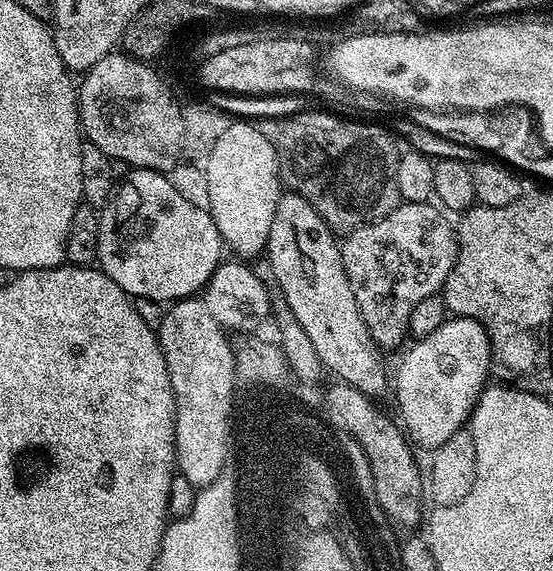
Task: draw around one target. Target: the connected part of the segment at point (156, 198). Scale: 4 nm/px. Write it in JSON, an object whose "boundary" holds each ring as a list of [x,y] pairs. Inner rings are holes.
{"boundary":[[[137,169],[132,172],[130,179],[125,179],[116,184],[109,200],[105,202],[105,206],[99,211],[99,249],[97,250],[96,262],[99,264],[100,270],[104,271],[107,277],[111,277],[111,281],[115,281],[115,285],[119,285],[119,289],[123,289],[133,299],[153,299],[162,305],[172,304],[179,299],[188,299],[191,295],[196,295],[204,288],[205,282],[213,276],[213,271],[217,268],[218,263],[222,262],[223,244],[221,234],[215,225],[215,221],[210,217],[208,210],[204,206],[187,201],[187,197],[183,197],[173,186],[172,178],[168,174],[159,171],[147,171]]]}

